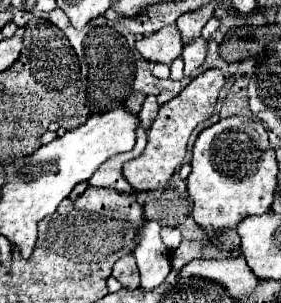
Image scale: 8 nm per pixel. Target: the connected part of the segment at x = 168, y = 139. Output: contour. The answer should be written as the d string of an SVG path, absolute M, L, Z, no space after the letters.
M207 69L199 77L191 79L191 83L179 93L179 97L173 97L171 101L161 105L161 111L153 127L149 129L149 141L143 155L127 161L123 167L123 175L135 191L155 191L169 181L169 177L175 173L175 169L181 165L185 157L187 141L193 129L213 115L219 91L225 83L227 83L227 77L219 69Z

